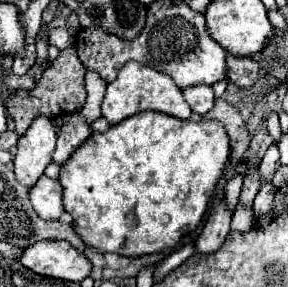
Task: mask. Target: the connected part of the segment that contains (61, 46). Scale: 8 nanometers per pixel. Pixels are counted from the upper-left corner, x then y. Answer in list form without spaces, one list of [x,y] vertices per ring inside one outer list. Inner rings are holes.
[[[54,30],[50,34],[50,40],[52,40],[52,46],[56,46],[58,50],[66,50],[72,46],[72,36],[66,30]]]

